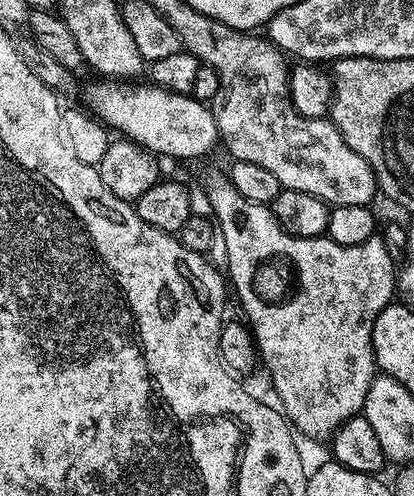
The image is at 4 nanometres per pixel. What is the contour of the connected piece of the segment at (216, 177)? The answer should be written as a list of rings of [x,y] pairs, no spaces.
[[[201,167],[199,186],[211,205],[210,213],[221,239],[221,250],[223,246],[227,253],[226,277],[230,285],[231,282],[235,285],[235,294],[247,313],[246,321],[250,323],[258,357],[271,373],[282,413],[288,423],[307,438],[326,439],[334,435],[342,422],[362,411],[366,392],[377,374],[375,353],[371,347],[373,324],[396,297],[397,262],[390,258],[379,236],[373,236],[361,244],[342,246],[326,236],[295,238],[286,234],[270,206],[245,200],[245,196],[233,188],[226,169]]]

